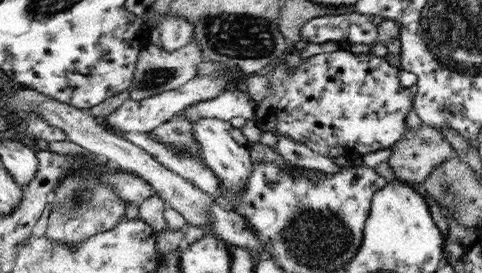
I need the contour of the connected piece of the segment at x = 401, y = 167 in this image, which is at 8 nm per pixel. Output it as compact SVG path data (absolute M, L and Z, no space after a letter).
M423 122L416 131L408 128L408 133L405 133L403 139L390 148L391 156L387 163L394 175L401 180L422 184L444 160L455 157L450 143L443 136L441 130L439 127L428 127Z

